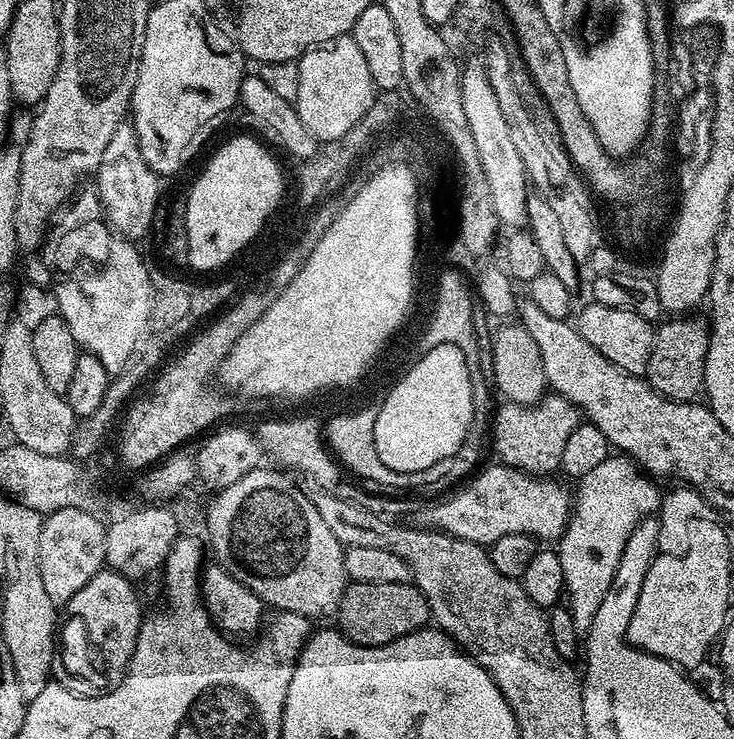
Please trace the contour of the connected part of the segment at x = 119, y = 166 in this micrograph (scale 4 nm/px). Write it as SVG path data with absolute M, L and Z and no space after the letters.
M122 122L114 130L110 138L110 143L106 145L106 150L102 150L102 162L97 166L94 173L95 191L100 198L100 205L104 208L104 214L109 224L119 235L133 241L139 241L139 236L144 236L152 228L152 219L156 216L156 203L160 200L161 177L146 166L142 158L142 150L138 146L138 138L135 130L132 129L131 123Z

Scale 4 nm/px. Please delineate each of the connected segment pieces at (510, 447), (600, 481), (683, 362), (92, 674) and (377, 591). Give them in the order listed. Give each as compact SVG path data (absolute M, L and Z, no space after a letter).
M555 394L545 395L539 404L513 404L504 402L495 409L494 419L490 425L490 436L496 439L496 452L499 463L507 464L509 468L518 468L521 472L533 474L552 474L560 468L562 462L562 450L566 447L566 441L570 434L582 423L582 413L575 408L566 398Z
M623 454L608 455L606 462L590 470L590 474L579 477L578 484L580 489L574 492L572 517L558 541L558 551L564 571L566 607L573 616L577 631L586 634L590 630L590 622L594 622L594 614L598 614L598 606L602 606L602 598L606 598L606 590L610 590L614 570L618 570L618 558L622 558L622 550L626 550L626 538L630 538L632 531L659 509L662 492L656 489L657 481L653 477Z
M684 314L679 318L668 318L668 321L665 319L659 325L661 328L655 329L656 337L650 350L646 379L653 390L662 393L668 400L695 401L704 387L710 324L705 317L703 320L696 315L700 314Z
M101 570L63 606L62 619L58 624L58 672L60 668L64 676L85 680L92 690L107 690L119 686L121 678L128 670L130 658L134 654L142 619L140 600L136 597L132 586L134 586L133 581L123 574Z
M352 582L341 598L334 620L340 623L340 628L348 639L345 641L362 648L377 648L425 627L429 623L430 613L426 598L411 582Z

